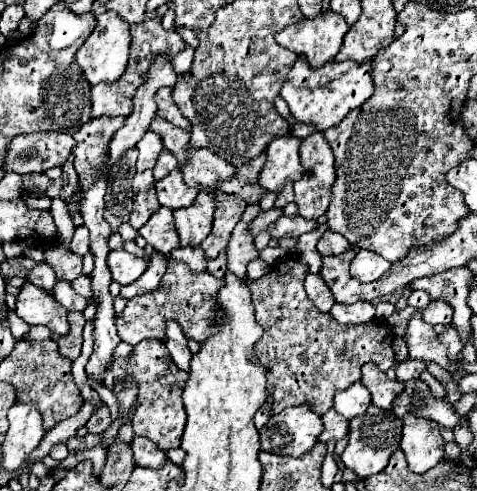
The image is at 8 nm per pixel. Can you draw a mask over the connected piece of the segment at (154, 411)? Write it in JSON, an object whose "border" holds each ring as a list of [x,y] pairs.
{"border":[[[143,339],[135,345],[129,359],[129,375],[123,379],[123,385],[137,385],[137,409],[133,411],[133,431],[135,435],[151,439],[159,449],[169,451],[181,445],[181,435],[185,429],[185,409],[181,401],[183,385],[187,381],[187,373],[175,369],[167,347],[157,339]]]}

